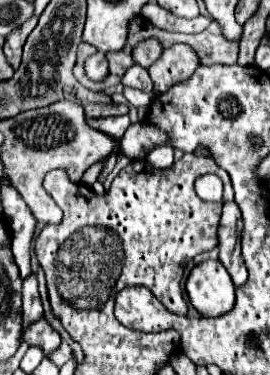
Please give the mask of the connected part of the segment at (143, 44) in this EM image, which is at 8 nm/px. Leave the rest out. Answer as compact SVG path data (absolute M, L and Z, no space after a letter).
M150 37L150 39L144 39L144 41L140 41L136 47L134 47L134 51L132 51L132 59L140 65L140 67L144 67L144 69L150 69L150 65L154 65L158 59L160 59L160 55L162 55L162 43L156 39L156 37Z

